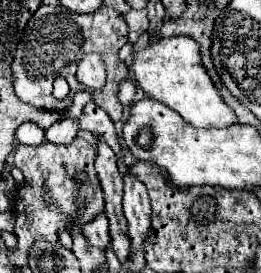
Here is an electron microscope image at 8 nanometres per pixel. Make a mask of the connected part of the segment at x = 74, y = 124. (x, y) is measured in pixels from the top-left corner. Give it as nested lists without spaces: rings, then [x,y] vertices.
[[[63,118],[59,122],[55,122],[53,126],[49,126],[45,130],[45,138],[49,142],[57,142],[57,144],[69,144],[75,140],[79,132],[79,122],[77,118]]]

